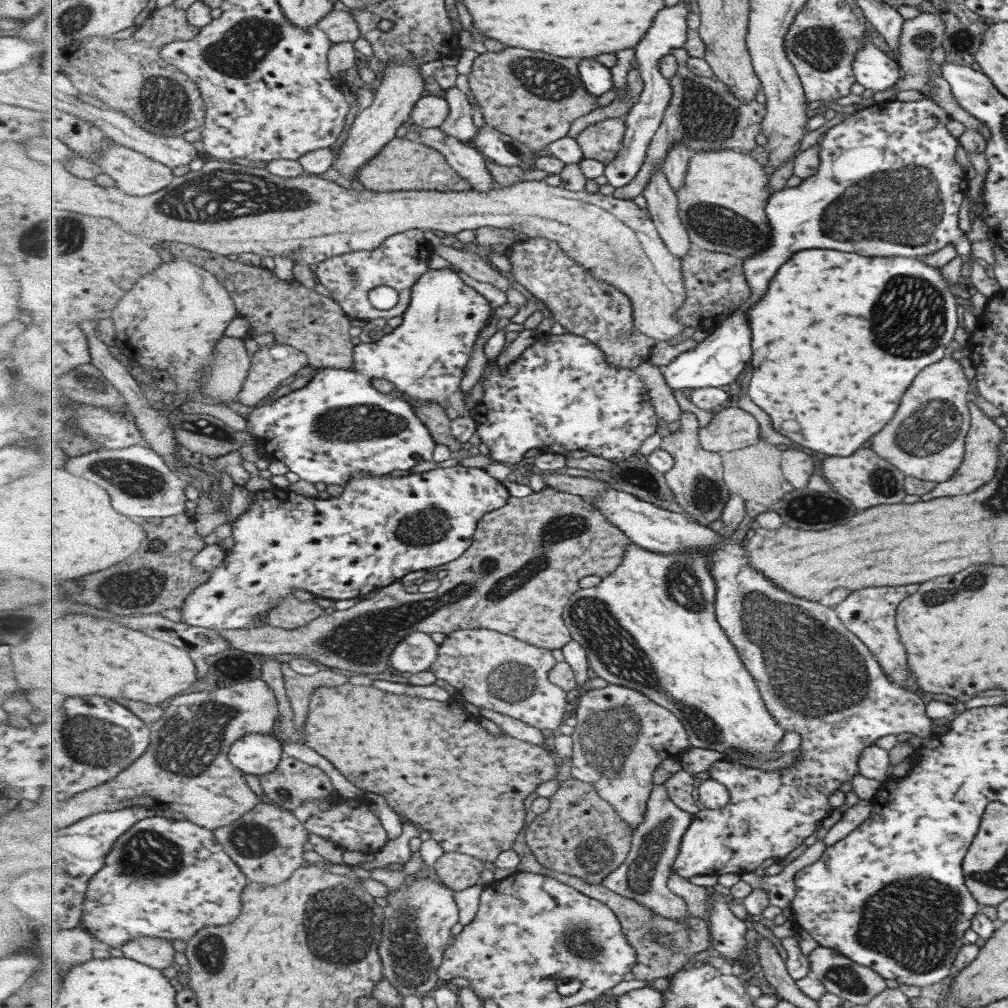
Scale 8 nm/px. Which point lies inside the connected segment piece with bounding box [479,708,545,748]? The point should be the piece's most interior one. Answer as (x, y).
(519, 729)

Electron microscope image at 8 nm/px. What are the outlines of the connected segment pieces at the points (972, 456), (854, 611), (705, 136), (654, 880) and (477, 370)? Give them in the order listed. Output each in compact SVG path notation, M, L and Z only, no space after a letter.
M970 395L968 399L970 422L967 434L964 436L963 460L961 460L961 464L959 468L957 468L957 471L949 476L949 480L936 483L933 490L919 496L921 501L969 494L971 491L975 491L986 482L989 482L989 480L993 478L993 475L995 475L997 460L1001 453L999 449L997 449L997 446L1002 442L1004 431L993 423L991 417L981 412L981 409L975 405L975 401L971 401L971 397L972 395Z
M911 584L896 587L865 587L850 591L847 597L832 608L845 628L848 628L868 647L889 683L903 690L906 690L903 682L907 680L905 652L903 652L903 646L901 646L901 642L897 638L897 630L895 630L895 611L901 600L909 594L913 594L915 590L917 590L917 586L911 588Z
M677 48L671 54L677 57L677 61L679 61L679 72L670 79L671 88L673 89L673 100L667 106L663 122L661 122L659 130L655 133L649 145L645 164L643 164L642 169L629 184L615 188L615 192L612 194L615 198L633 200L637 196L643 196L645 188L649 186L649 182L655 176L655 172L661 166L664 166L665 160L668 159L669 150L675 144L679 144L679 142L687 144L695 153L705 150L735 150L754 153L762 148L757 144L757 136L764 132L764 118L768 111L766 103L760 104L755 99L753 101L741 101L733 95L733 92L729 89L729 85L723 83L723 81L715 81L711 80L711 78L697 76L696 73L691 72L691 68L689 68L689 55L683 48Z
M655 783L648 800L648 811L645 812L644 823L635 830L632 850L629 851L628 858L616 871L605 878L603 885L621 896L627 896L651 908L653 912L657 912L659 916L665 916L667 920L677 920L677 922L689 920L692 914L690 905L683 897L675 894L668 884L671 875L675 872L676 860L680 854L679 844L683 842L683 834L687 832L693 820L692 813L674 804L665 783Z
M493 317L493 320L489 320L489 328L485 328L485 332L479 332L479 336L477 336L477 342L475 342L473 354L471 354L471 360L467 362L465 374L463 374L463 378L461 378L461 395L464 397L473 386L477 385L485 369L485 365L488 363L488 359L484 354L484 346L497 332L497 320L495 317Z

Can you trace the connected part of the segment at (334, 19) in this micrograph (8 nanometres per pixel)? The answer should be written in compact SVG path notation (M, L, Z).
M347 8L329 12L318 24L323 32L328 33L329 40L334 43L345 41L355 42L361 37L359 23Z

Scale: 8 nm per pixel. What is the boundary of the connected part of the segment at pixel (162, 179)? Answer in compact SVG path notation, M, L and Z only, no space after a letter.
M119 144L107 148L95 164L99 164L103 172L131 196L156 194L167 188L176 177L173 168Z

